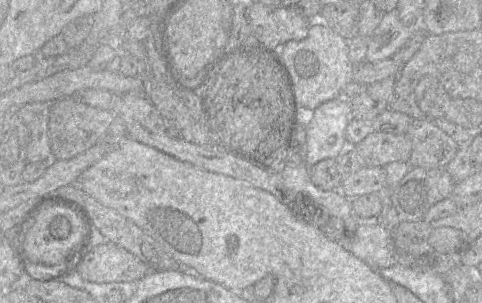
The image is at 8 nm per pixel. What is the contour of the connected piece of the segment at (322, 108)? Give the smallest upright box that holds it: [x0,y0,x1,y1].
[306,98,351,164]

